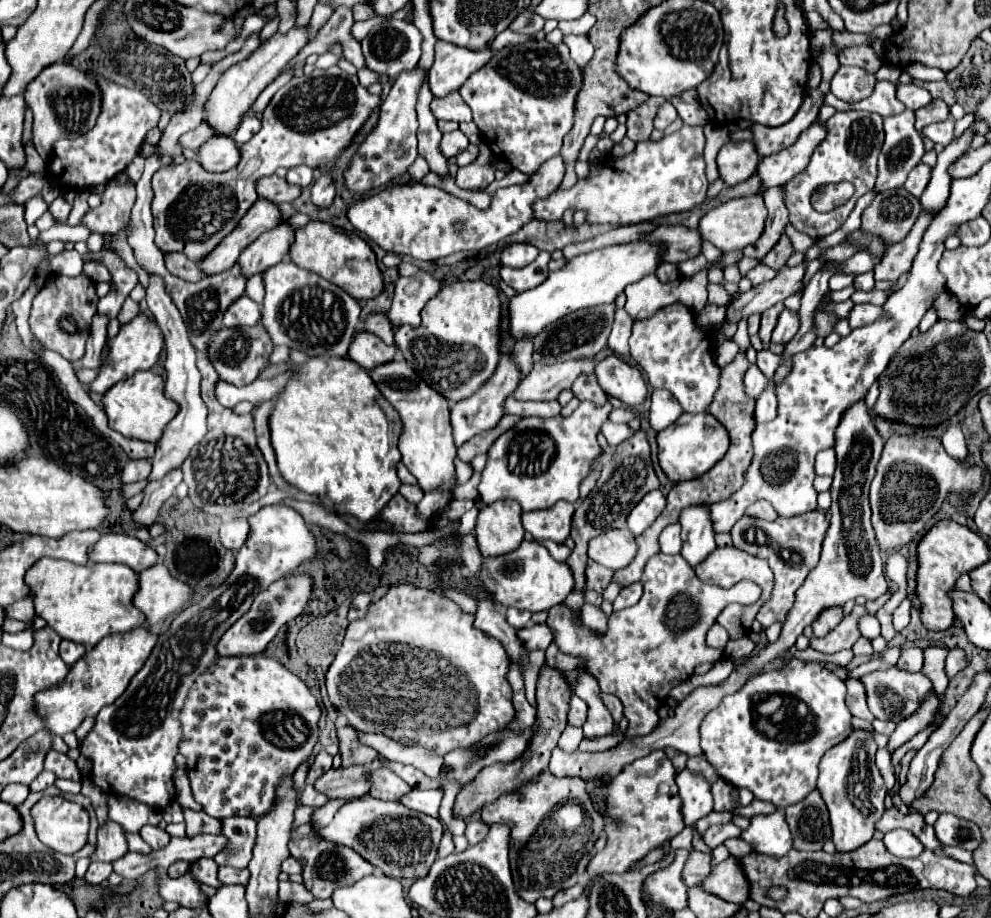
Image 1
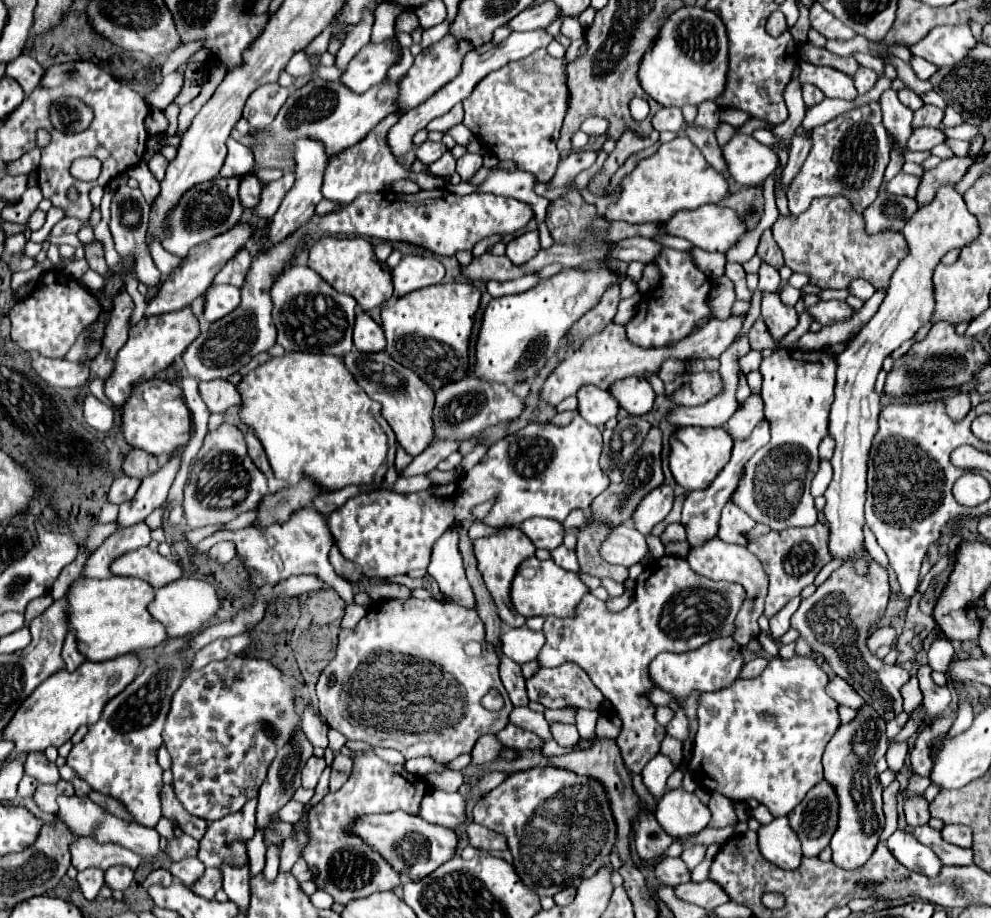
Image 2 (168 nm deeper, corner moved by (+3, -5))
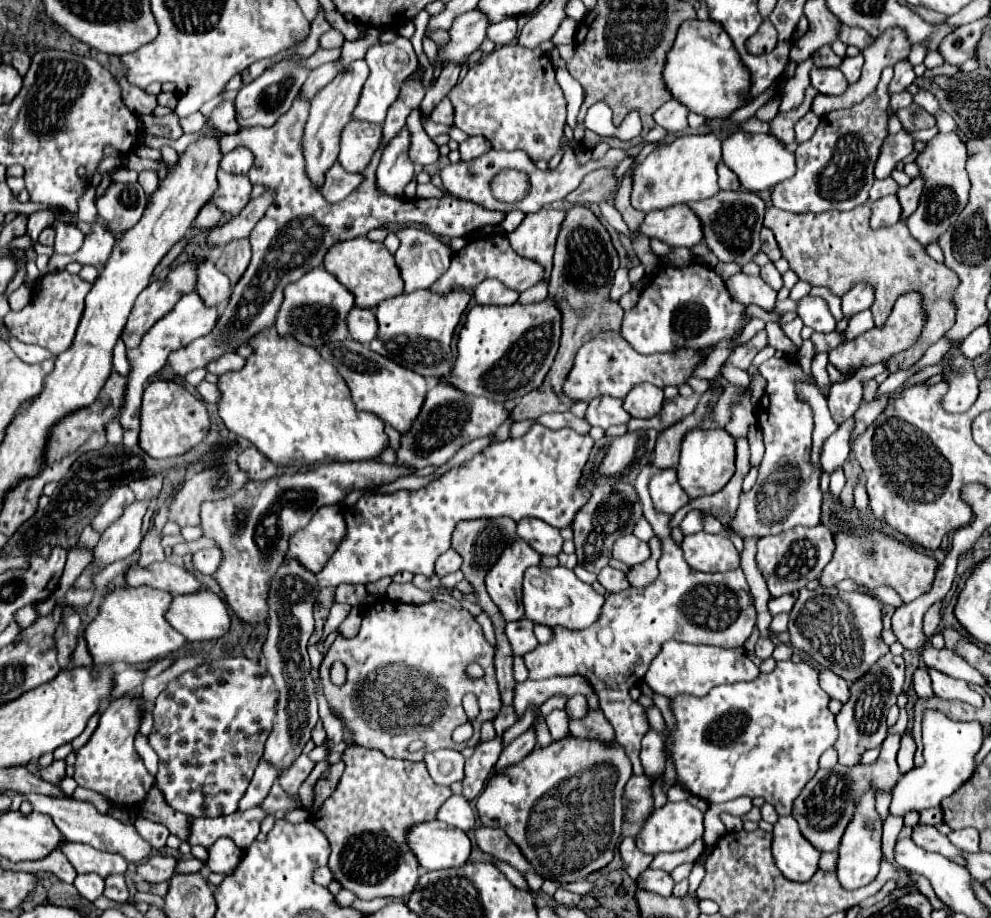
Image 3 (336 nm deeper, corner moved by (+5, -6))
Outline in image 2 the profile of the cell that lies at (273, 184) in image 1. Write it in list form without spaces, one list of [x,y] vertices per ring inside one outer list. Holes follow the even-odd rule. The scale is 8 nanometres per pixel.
[[[248,175],[242,179],[240,183],[240,199],[242,199],[242,205],[246,209],[250,207],[256,207],[260,203],[260,193],[264,189],[264,181],[260,181],[256,175]]]

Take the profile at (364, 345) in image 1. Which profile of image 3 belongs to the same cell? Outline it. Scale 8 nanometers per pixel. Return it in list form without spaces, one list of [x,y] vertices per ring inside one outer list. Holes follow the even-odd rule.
[[[354,306],[348,316],[346,316],[346,326],[348,326],[348,336],[356,342],[368,344],[376,338],[378,324],[374,318],[374,310],[364,310]]]

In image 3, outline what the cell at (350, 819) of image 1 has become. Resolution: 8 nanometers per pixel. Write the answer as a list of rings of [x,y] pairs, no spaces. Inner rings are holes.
[[[440,820],[416,824],[416,828],[410,830],[408,840],[420,866],[426,870],[460,868],[466,864],[472,850],[470,838],[462,830]]]

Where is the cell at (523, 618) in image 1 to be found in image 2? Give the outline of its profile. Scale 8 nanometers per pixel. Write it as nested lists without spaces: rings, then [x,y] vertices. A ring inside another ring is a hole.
[[[502,525],[502,527],[498,527],[498,531],[494,535],[474,541],[474,555],[478,561],[478,569],[480,569],[484,583],[498,607],[498,615],[500,615],[502,623],[508,627],[524,627],[526,625],[526,619],[522,615],[518,615],[510,603],[510,583],[516,575],[518,565],[526,557],[534,555],[534,551],[536,551],[534,543],[530,543],[530,539],[526,539],[526,535],[516,525]]]

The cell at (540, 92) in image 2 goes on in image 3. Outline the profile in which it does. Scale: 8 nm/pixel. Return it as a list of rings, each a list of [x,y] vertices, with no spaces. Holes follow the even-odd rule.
[[[506,44],[496,48],[466,72],[460,84],[450,90],[448,98],[454,106],[454,124],[470,136],[486,136],[492,142],[494,150],[524,150],[534,162],[538,162],[550,160],[560,148],[566,124],[566,98],[556,82],[550,58],[540,48],[522,48],[518,44]]]

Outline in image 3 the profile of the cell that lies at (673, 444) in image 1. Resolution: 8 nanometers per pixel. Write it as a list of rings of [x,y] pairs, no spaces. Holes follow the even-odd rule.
[[[692,430],[682,444],[680,462],[676,466],[678,482],[690,498],[720,492],[736,472],[736,442],[726,430]]]

